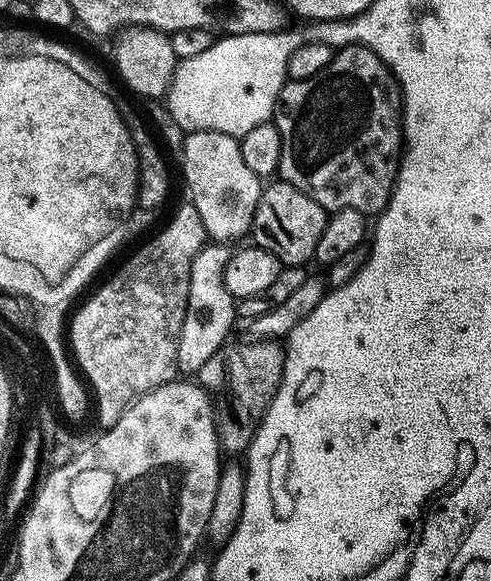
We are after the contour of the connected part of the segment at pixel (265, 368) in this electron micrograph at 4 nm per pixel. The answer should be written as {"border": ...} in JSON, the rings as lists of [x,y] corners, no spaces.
{"border":[[[274,340],[253,341],[242,342],[234,347],[231,345],[225,352],[219,353],[216,360],[206,369],[198,371],[196,375],[197,381],[207,387],[214,388],[218,381],[222,381],[226,382],[227,388],[230,389],[230,406],[234,409],[234,418],[238,422],[221,423],[220,446],[223,451],[245,451],[249,447],[251,438],[258,430],[258,423],[268,412],[284,376],[286,350],[278,347],[279,343]]]}

